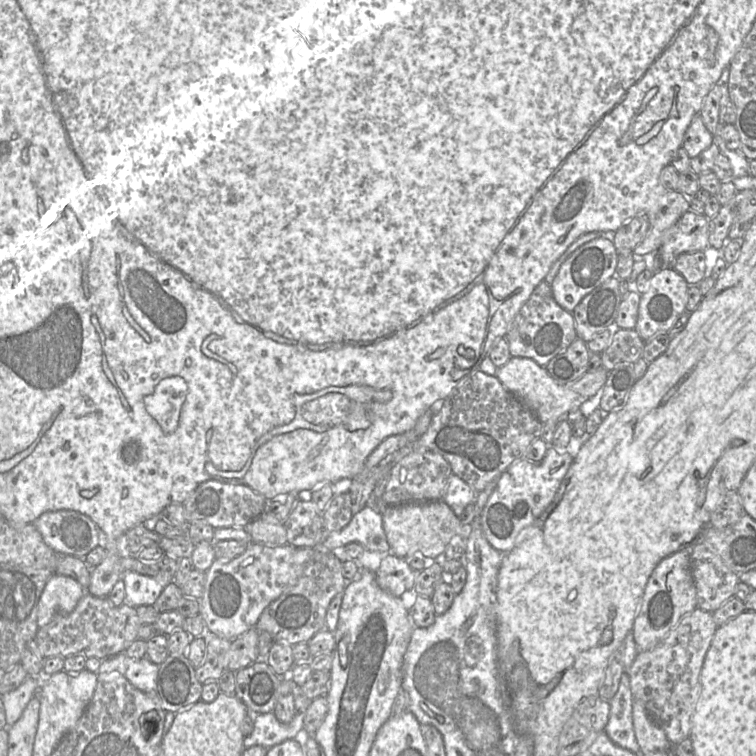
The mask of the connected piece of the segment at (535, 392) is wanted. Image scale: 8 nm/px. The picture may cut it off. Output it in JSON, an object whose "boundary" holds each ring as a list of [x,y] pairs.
{"boundary":[[[511,357],[509,361],[499,367],[495,375],[503,386],[515,397],[521,400],[545,424],[547,422],[565,419],[572,410],[600,391],[608,377],[608,371],[602,366],[595,371],[587,371],[580,379],[569,384],[557,383],[547,372],[545,367],[538,365],[530,358]]]}

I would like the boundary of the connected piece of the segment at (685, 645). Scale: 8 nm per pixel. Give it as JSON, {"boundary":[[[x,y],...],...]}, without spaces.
{"boundary":[[[699,607],[685,615],[666,637],[651,650],[638,652],[631,667],[626,670],[630,678],[630,686],[634,700],[642,702],[650,717],[665,732],[669,742],[678,745],[690,737],[692,716],[700,696],[700,674],[705,655],[711,645],[718,628],[712,612]]]}

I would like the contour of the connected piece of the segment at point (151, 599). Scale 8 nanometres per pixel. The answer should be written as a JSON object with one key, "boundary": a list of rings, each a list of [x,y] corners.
{"boundary":[[[124,571],[125,604],[132,607],[153,605],[164,586],[153,577],[133,571]]]}

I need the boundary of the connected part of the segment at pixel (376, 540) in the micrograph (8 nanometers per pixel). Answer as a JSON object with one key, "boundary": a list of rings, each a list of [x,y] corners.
{"boundary":[[[373,494],[366,506],[353,515],[346,527],[336,532],[325,533],[321,548],[333,551],[350,543],[360,543],[367,551],[390,553],[382,513],[374,506]]]}

